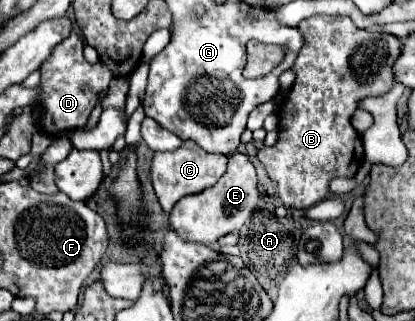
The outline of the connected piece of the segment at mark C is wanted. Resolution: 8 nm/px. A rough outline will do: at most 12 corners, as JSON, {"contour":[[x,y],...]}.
{"contour":[[193,140],[155,152],[151,180],[163,212],[213,186],[227,156]]}

